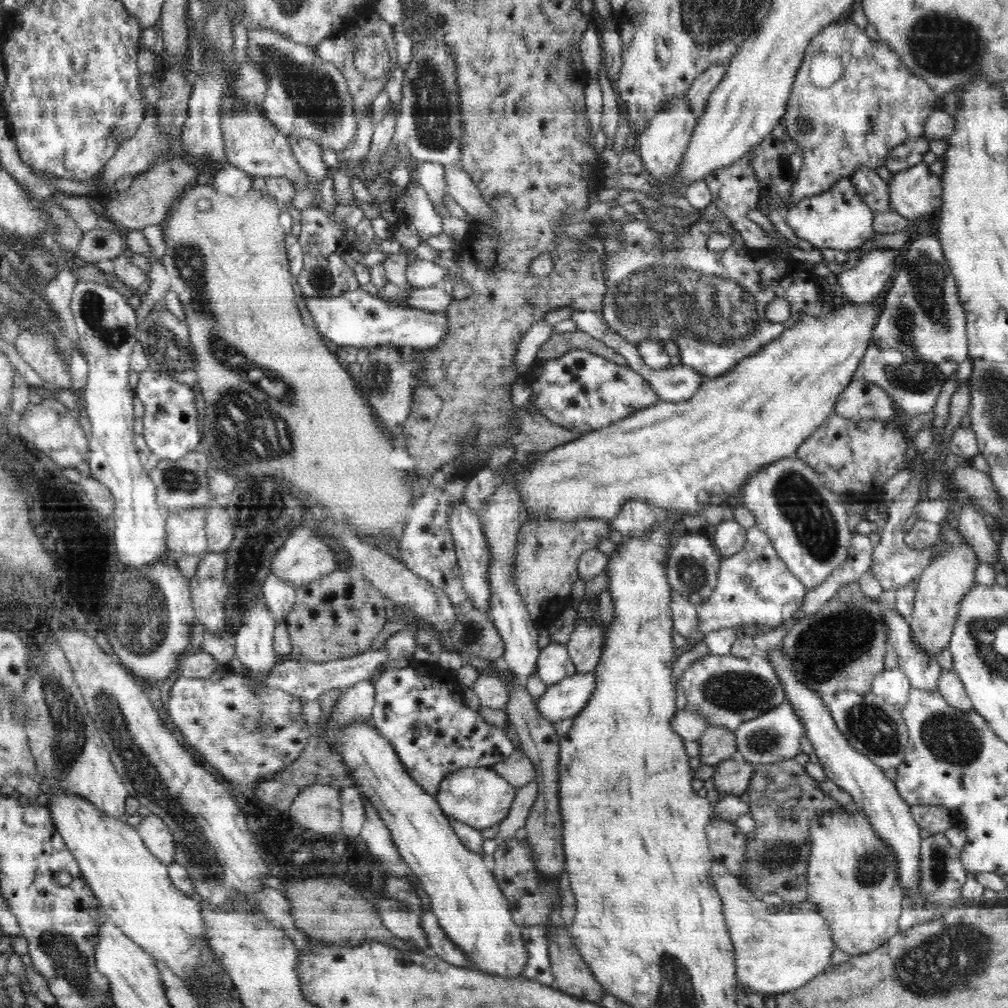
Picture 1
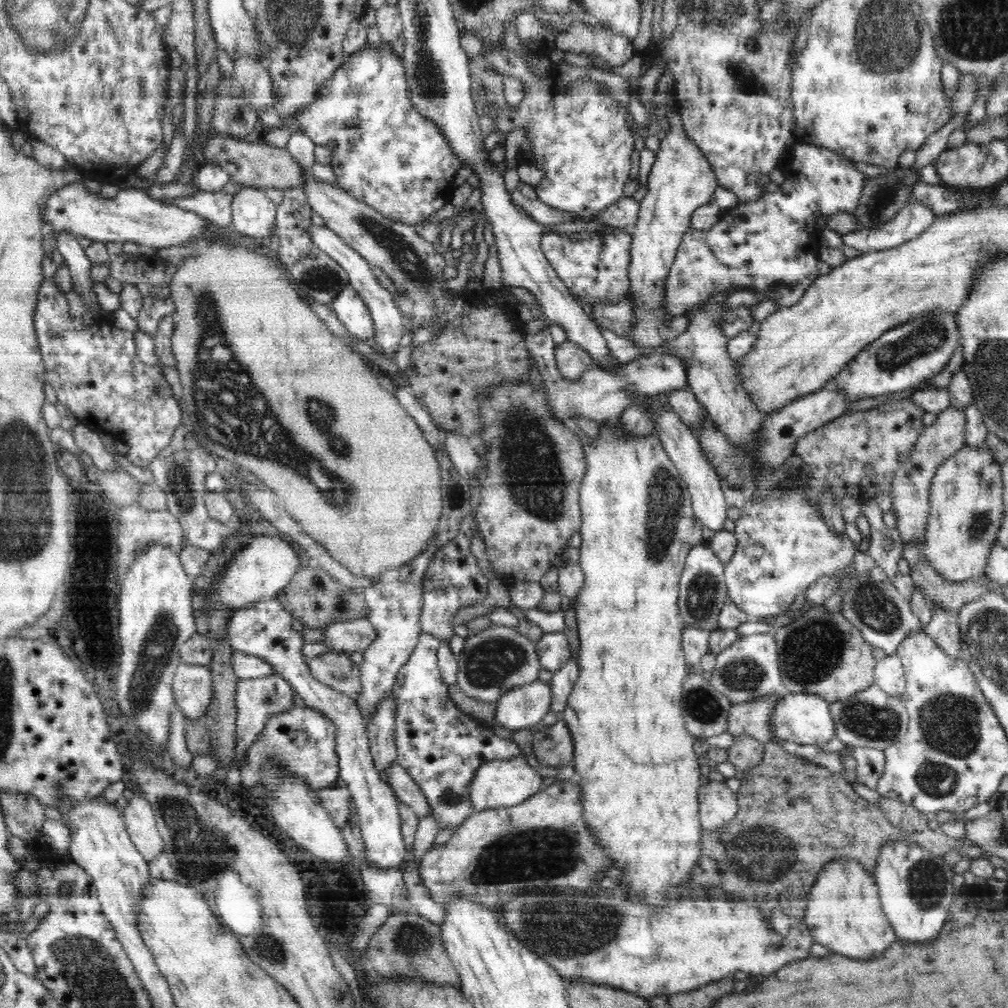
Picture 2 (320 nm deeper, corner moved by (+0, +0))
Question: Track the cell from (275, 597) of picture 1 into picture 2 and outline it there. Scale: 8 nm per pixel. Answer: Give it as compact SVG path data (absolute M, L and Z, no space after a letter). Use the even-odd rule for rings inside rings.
M268 597L259 602L252 603L241 609L236 609L228 621L228 644L234 651L239 651L250 656L258 656L274 667L278 675L283 676L294 689L294 693L304 699L307 708L318 710L326 715L334 724L334 731L337 733L335 738L335 751L339 761L339 777L347 783L350 794L352 795L353 810L358 813L359 829L364 839L364 854L361 861L370 863L372 869L401 869L406 853L406 843L402 835L402 825L400 825L400 813L398 813L398 798L393 788L382 779L381 773L375 768L372 753L369 749L369 738L367 737L366 725L364 725L364 715L358 707L356 701L346 696L342 692L333 690L330 686L325 686L322 681L318 681L312 676L308 661L302 653L302 646L305 644L300 632L294 630L292 626L294 616L284 609L284 606L276 597Z

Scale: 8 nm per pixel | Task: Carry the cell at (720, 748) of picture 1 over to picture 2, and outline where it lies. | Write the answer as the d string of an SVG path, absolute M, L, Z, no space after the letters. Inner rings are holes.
M766 696L746 704L732 704L728 714L728 730L734 738L752 736L763 744L774 741L770 731L772 714L781 696Z

